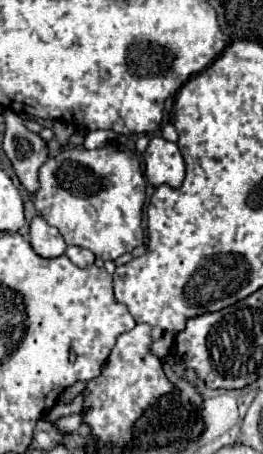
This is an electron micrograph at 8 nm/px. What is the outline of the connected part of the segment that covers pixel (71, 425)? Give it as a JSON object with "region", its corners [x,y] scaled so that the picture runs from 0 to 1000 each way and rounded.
{"region":[[[281,910],[281,914],[251,914],[251,919],[228,919],[228,923],[198,927],[198,932],[213,936],[213,945],[221,945],[228,954],[259,958],[259,954],[281,954],[281,949],[297,949],[297,945],[304,945],[312,914],[297,914],[297,910]]]}

